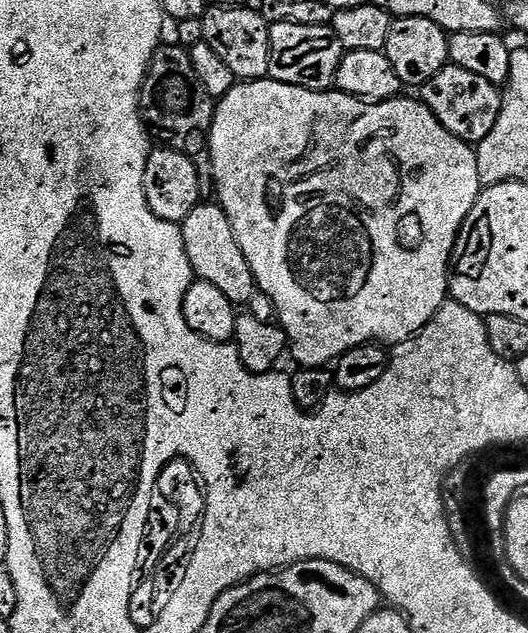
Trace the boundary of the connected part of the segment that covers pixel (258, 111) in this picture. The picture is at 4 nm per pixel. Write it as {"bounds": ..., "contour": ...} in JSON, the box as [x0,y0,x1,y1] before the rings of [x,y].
{"bounds":[208,78,484,368],"contour":[[[269,78],[265,80],[238,82],[235,83],[232,90],[228,90],[226,96],[221,97],[221,99],[217,101],[214,109],[214,121],[210,127],[208,155],[212,162],[212,170],[214,171],[212,184],[213,187],[218,187],[218,196],[216,196],[217,203],[221,204],[224,214],[228,214],[228,218],[232,222],[232,230],[236,234],[236,242],[240,242],[240,250],[244,250],[244,258],[248,258],[248,266],[254,275],[254,283],[257,291],[262,292],[268,298],[272,298],[277,323],[286,332],[288,352],[291,357],[294,355],[295,365],[304,368],[324,368],[333,365],[348,350],[352,350],[361,344],[371,342],[377,342],[383,346],[403,344],[404,341],[417,336],[418,333],[429,324],[431,318],[440,310],[440,306],[446,303],[448,299],[450,265],[454,255],[454,244],[458,240],[462,224],[468,218],[472,206],[476,206],[478,196],[481,194],[484,185],[480,178],[480,170],[478,169],[477,151],[475,151],[471,145],[465,144],[460,138],[453,136],[448,130],[444,130],[444,126],[436,118],[436,114],[432,114],[432,110],[428,110],[428,106],[422,103],[421,99],[414,98],[414,100],[409,100],[406,94],[402,94],[392,100],[367,102],[365,100],[358,100],[354,96],[349,96],[347,92],[339,92],[337,90],[331,90],[329,92],[304,90],[300,86],[292,86],[291,84],[285,84],[279,80],[271,80]]]}

